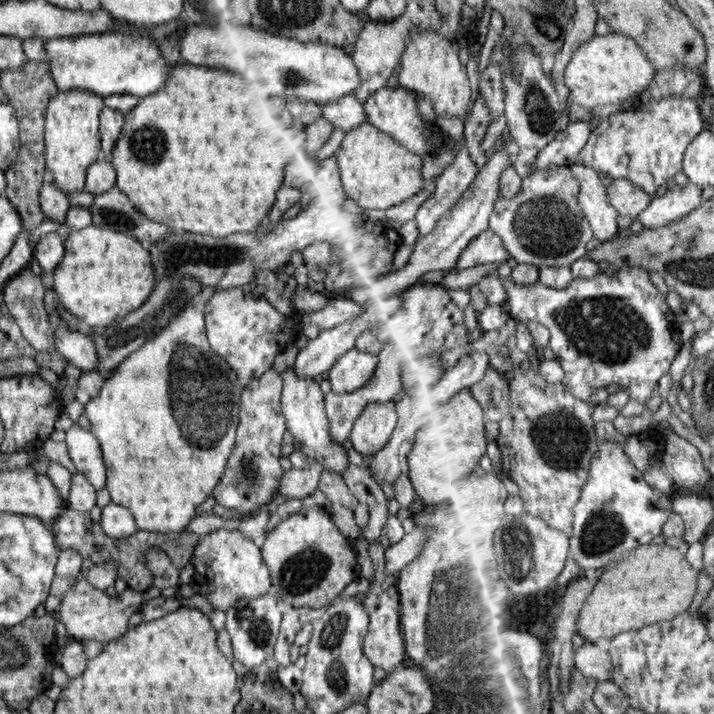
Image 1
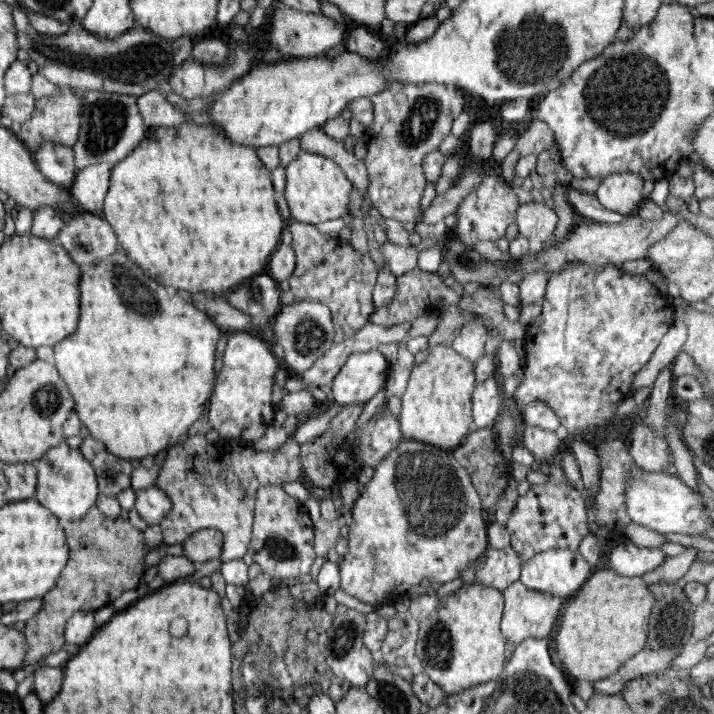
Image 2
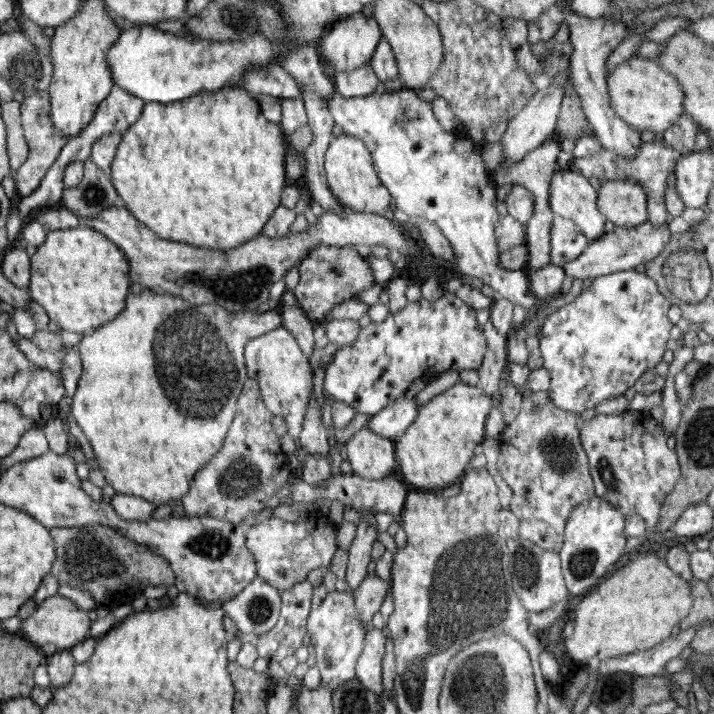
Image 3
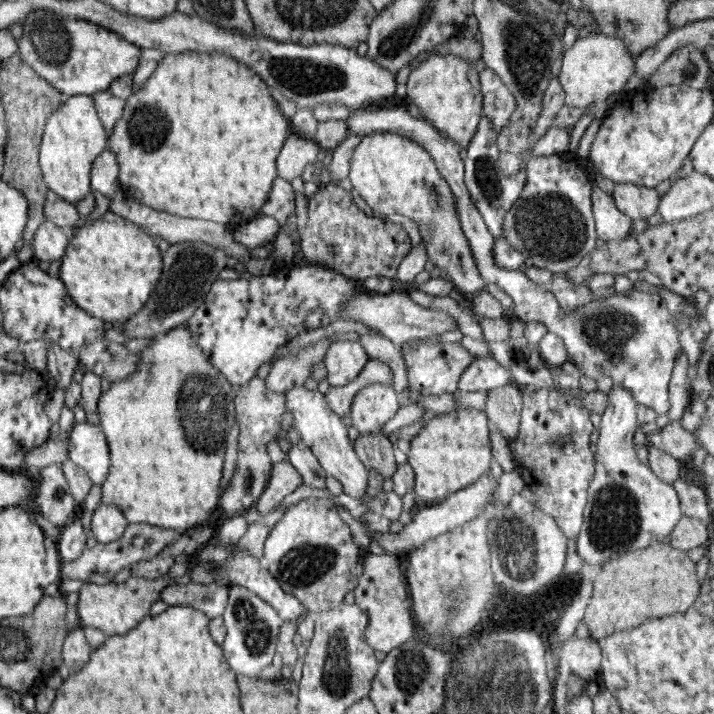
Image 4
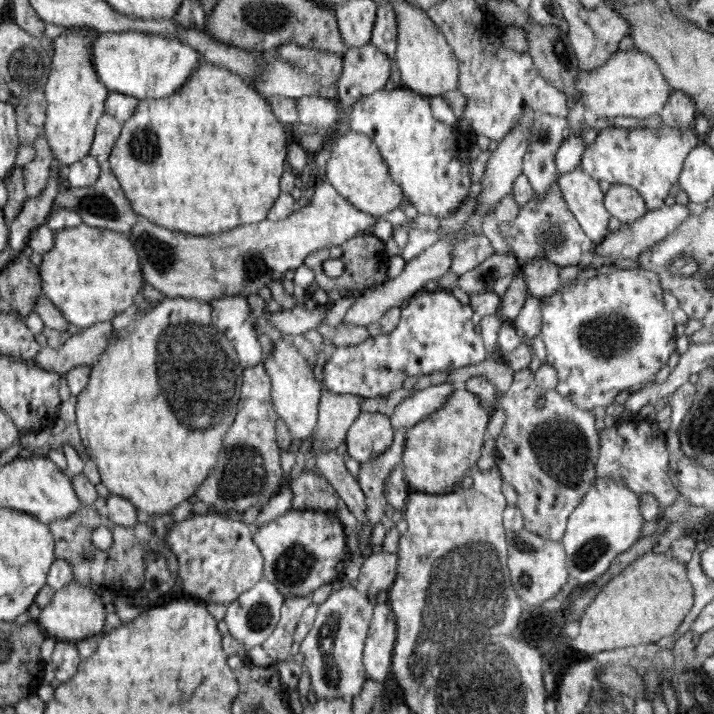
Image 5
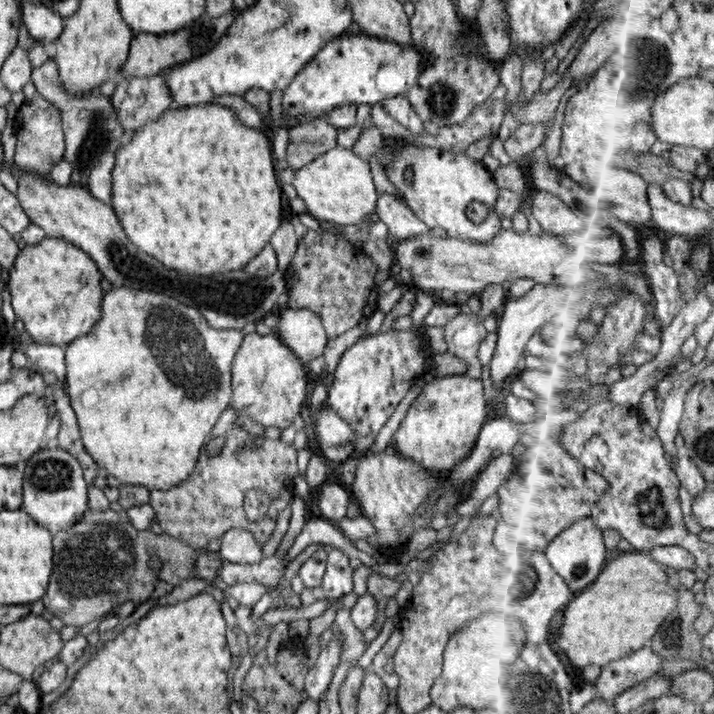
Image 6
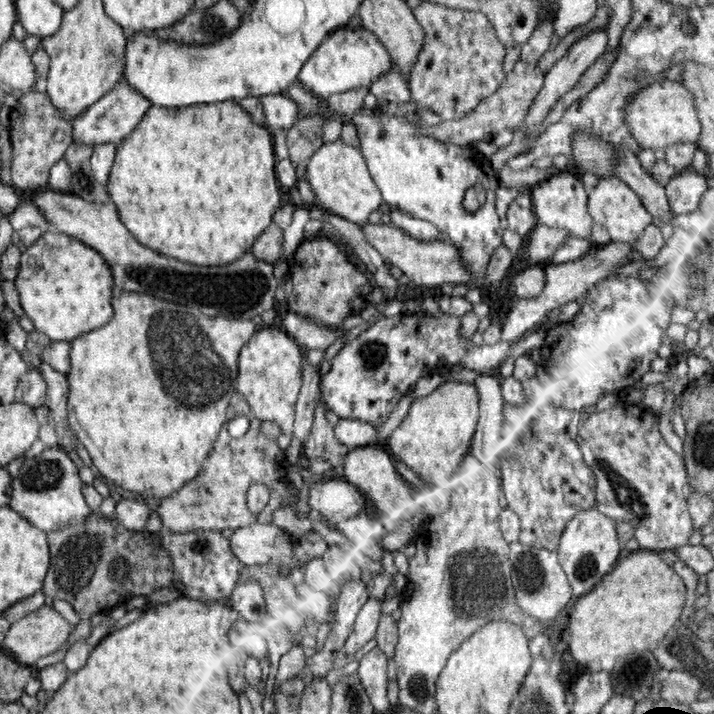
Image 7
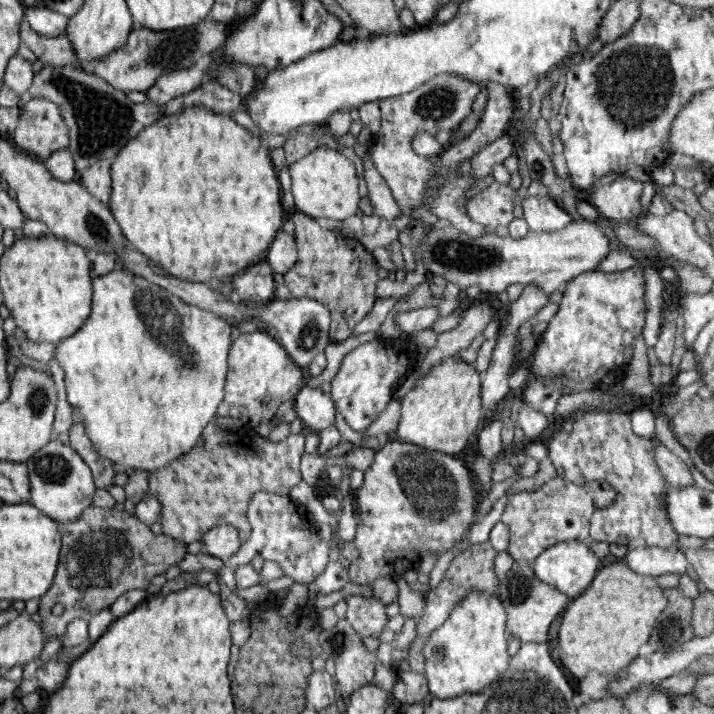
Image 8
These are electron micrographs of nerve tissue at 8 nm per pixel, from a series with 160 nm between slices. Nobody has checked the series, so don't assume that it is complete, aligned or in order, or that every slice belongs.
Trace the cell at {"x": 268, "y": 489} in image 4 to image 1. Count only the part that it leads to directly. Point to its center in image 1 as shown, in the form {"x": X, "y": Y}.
{"x": 297, "y": 483}

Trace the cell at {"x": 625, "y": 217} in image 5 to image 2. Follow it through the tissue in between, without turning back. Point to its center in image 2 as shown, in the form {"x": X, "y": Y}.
{"x": 624, "y": 193}

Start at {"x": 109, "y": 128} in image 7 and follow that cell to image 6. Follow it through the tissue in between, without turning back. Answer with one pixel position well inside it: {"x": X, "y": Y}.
{"x": 137, "y": 102}

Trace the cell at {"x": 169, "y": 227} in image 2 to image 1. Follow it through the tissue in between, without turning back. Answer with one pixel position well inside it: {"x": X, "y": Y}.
{"x": 205, "y": 155}

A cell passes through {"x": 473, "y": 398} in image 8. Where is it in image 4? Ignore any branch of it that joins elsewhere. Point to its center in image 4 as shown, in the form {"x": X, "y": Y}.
{"x": 454, "y": 450}

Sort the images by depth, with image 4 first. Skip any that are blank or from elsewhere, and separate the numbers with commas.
4, 1, 5, 3, 7, 6, 8, 2

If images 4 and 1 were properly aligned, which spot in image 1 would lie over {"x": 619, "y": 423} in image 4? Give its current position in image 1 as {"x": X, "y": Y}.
{"x": 617, "y": 418}

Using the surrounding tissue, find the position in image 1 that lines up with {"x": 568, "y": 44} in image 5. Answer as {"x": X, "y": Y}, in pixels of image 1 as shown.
{"x": 566, "y": 39}

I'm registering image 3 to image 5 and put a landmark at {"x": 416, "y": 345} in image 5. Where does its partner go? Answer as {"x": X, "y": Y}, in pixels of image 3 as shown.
{"x": 416, "y": 345}

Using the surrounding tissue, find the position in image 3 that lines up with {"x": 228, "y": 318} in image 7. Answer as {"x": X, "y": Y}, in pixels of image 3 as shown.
{"x": 232, "y": 314}

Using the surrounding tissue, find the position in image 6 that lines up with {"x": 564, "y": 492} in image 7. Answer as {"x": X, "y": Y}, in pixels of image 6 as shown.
{"x": 560, "y": 490}

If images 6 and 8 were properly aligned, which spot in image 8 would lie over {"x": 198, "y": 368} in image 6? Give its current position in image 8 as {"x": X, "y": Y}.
{"x": 199, "y": 363}

